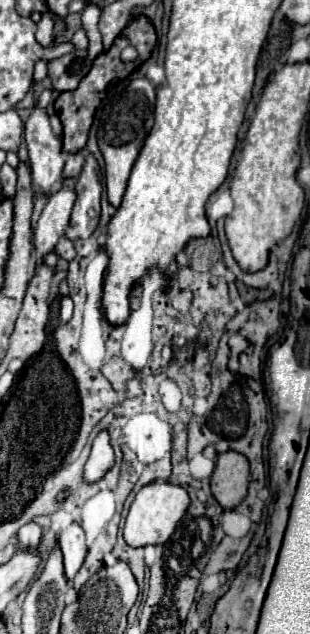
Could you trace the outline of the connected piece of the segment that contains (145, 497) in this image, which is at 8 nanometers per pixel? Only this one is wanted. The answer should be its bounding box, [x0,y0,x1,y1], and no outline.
[124,482,190,548]

